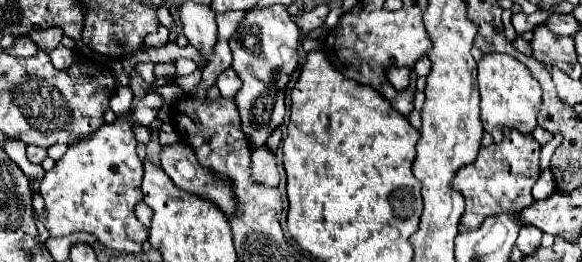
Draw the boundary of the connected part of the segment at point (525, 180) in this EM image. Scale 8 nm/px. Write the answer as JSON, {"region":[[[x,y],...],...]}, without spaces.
{"region":[[[508,129],[504,131],[504,139],[500,143],[492,143],[488,147],[482,147],[478,153],[478,161],[474,161],[472,165],[462,167],[452,181],[452,187],[462,193],[464,201],[466,201],[466,211],[460,219],[460,227],[458,231],[472,231],[478,229],[486,217],[490,215],[500,215],[502,211],[522,211],[524,207],[528,207],[530,203],[534,203],[532,197],[532,185],[538,181],[540,177],[540,143],[532,137],[532,135],[522,135],[520,131]]]}

